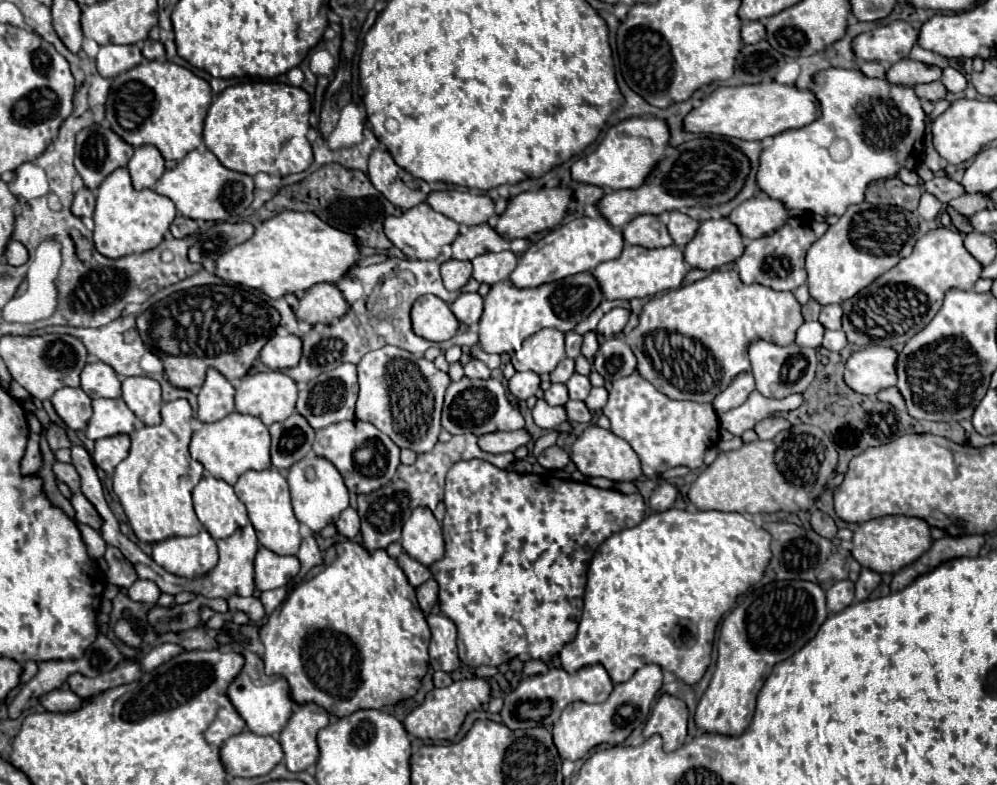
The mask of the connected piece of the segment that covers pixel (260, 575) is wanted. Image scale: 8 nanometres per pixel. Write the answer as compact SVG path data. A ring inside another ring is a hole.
M259 547L255 557L255 585L259 591L285 587L299 573L299 559L295 555L277 555Z

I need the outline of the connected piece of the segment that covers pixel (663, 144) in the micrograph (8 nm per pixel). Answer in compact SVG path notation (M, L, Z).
M629 117L613 125L599 147L573 163L571 177L581 183L609 187L609 189L633 189L641 187L651 169L663 159L665 149L669 147L669 127L655 117Z

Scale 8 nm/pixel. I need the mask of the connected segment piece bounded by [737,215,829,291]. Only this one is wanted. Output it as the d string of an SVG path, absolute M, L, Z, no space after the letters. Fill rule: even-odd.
M801 215L787 219L787 223L773 235L747 241L745 253L737 259L741 281L745 285L759 283L775 291L795 291L799 285L807 281L805 253L811 247L811 243L815 243L827 231L827 227L829 227L827 223L817 223L813 221L813 217Z

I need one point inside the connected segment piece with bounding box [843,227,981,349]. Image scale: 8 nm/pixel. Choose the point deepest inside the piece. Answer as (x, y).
(893, 308)

